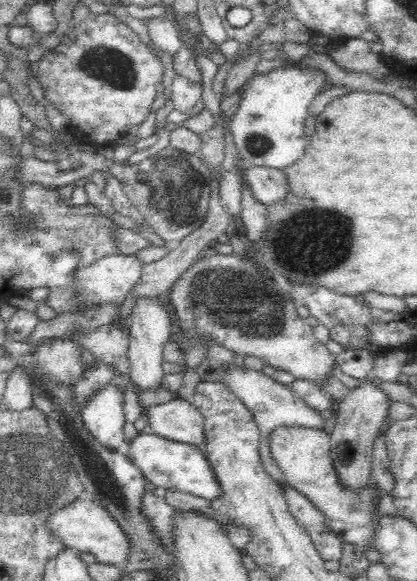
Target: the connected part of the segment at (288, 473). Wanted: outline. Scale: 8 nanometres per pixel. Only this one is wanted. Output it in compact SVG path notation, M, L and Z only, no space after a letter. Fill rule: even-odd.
M278 427L270 437L270 453L282 472L284 482L304 494L325 515L325 521L338 539L360 551L368 551L374 547L379 521L376 513L386 490L378 483L356 487L341 483L330 455L330 437L323 427Z

